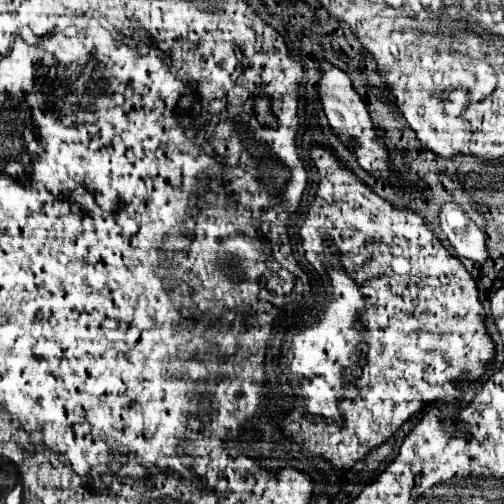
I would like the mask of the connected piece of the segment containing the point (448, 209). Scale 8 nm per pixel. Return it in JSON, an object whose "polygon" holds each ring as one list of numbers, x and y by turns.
{"polygon":[[448,202,442,206,440,226,460,258,468,258,476,264,488,260,484,232,466,216,466,212,458,204]]}

